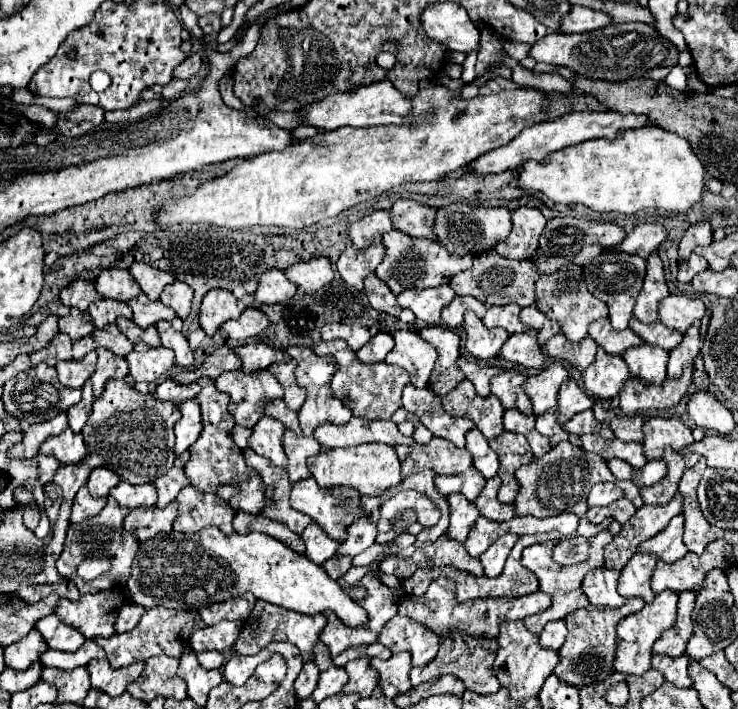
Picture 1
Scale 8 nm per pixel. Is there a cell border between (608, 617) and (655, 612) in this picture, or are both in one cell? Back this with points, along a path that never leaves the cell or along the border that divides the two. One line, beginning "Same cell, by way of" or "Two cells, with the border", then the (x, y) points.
Two cells, with the border (616, 671), (613, 666), (613, 660), (615, 659), (617, 643), (617, 624), (623, 618), (640, 612), (645, 603)

